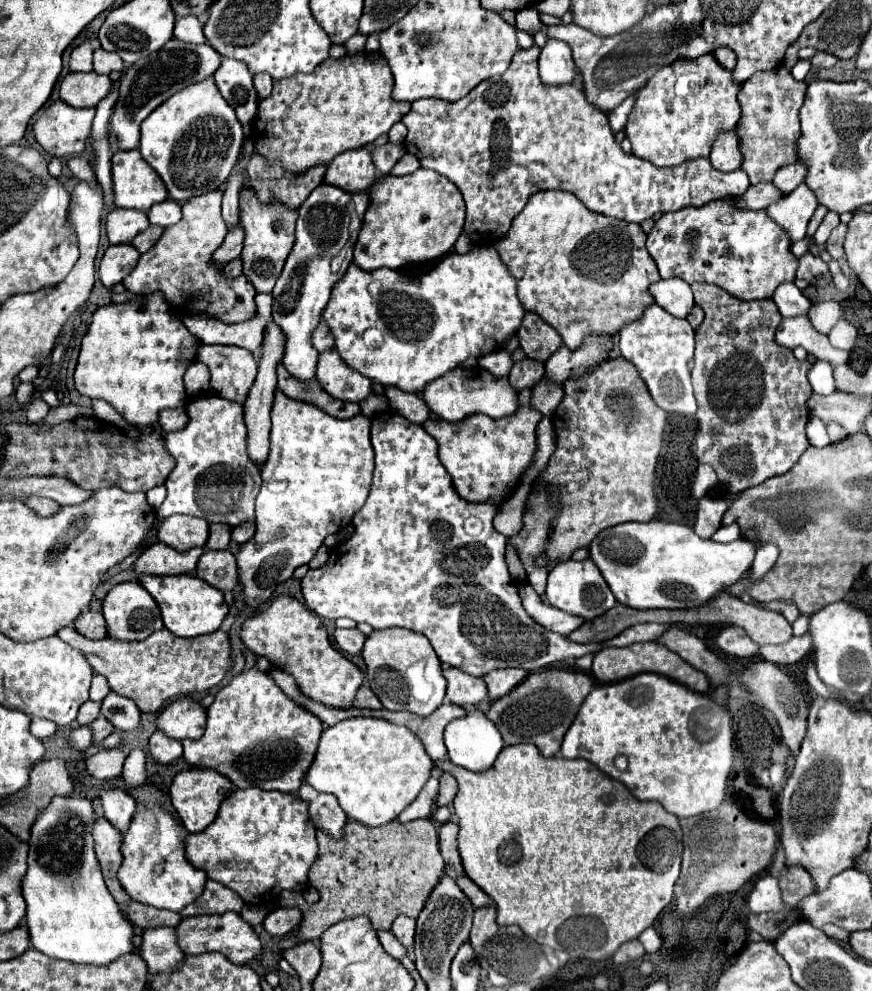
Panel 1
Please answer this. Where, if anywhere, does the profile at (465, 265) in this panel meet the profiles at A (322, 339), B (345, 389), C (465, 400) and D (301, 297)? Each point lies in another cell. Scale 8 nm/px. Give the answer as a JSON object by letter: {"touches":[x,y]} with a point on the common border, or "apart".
{"A":{"touches":[329,332]},"B":{"touches":[350,366]},"C":{"touches":[439,377]},"D":{"touches":[331,291]}}

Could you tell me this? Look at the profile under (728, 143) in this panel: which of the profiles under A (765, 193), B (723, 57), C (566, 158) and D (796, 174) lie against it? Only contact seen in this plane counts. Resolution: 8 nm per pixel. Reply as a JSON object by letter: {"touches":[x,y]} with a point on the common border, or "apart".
{"A":"apart","B":"apart","C":{"touches":[720,170]},"D":"apart"}

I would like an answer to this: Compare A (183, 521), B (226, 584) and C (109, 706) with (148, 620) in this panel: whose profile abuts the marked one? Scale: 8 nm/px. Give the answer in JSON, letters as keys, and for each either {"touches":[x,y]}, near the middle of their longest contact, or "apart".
{"A":"apart","B":"apart","C":"apart"}

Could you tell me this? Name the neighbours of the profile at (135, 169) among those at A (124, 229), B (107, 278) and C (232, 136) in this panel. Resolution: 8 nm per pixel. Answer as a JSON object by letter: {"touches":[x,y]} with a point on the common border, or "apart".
{"A":{"touches":[130,208]},"B":"apart","C":{"touches":[154,170]}}

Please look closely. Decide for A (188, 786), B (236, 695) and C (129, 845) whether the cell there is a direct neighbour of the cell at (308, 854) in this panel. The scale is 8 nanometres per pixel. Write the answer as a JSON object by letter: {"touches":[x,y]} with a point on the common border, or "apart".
{"A":{"touches":[214,818]},"B":{"touches":[265,789]},"C":{"touches":[190,862]}}

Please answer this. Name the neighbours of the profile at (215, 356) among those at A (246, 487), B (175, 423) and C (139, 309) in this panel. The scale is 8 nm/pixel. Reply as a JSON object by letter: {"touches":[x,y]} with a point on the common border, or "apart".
{"A":{"touches":[225,398]},"B":"apart","C":{"touches":[197,351]}}

